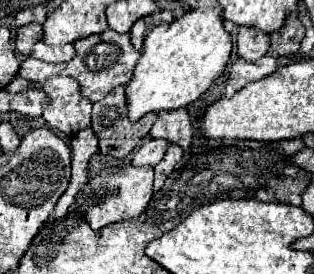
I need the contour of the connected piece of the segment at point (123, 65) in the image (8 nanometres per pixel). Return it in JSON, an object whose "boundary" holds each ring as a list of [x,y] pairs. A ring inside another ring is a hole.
{"boundary":[[[111,28],[101,34],[93,34],[93,36],[77,40],[75,50],[77,50],[75,58],[69,62],[63,62],[63,64],[47,64],[47,62],[39,62],[37,58],[29,56],[23,60],[19,74],[33,82],[45,82],[53,74],[73,76],[81,86],[81,94],[85,98],[89,98],[91,102],[97,102],[97,100],[103,100],[113,88],[131,82],[131,72],[135,70],[135,64],[141,58],[141,52],[131,46],[129,34],[119,34]]]}

